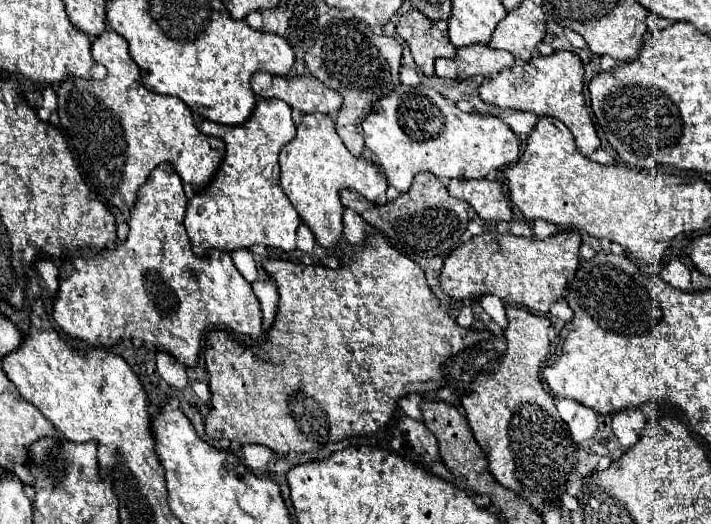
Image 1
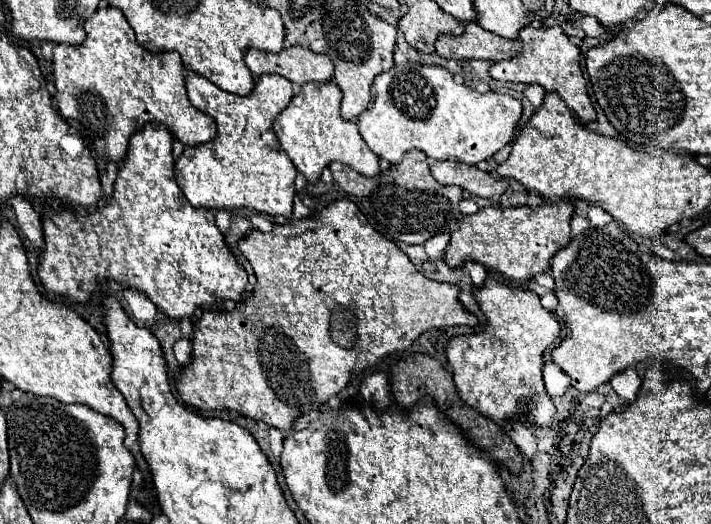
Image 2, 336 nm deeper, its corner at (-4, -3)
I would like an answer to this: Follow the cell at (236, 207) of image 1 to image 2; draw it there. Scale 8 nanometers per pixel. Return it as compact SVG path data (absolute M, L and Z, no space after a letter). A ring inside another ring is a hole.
M187 73L185 85L191 105L217 123L217 137L213 141L199 147L187 147L175 163L175 179L187 201L195 209L249 209L273 219L291 219L297 169L287 159L287 153L281 149L273 131L277 115L293 99L291 83L281 75L263 75L245 97L227 93L193 73Z

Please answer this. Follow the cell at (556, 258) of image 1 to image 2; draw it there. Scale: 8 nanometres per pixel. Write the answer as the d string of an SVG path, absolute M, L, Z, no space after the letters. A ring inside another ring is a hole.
M543 203L539 207L485 207L475 215L465 217L461 227L451 233L449 247L445 249L445 263L451 269L463 267L467 261L481 263L483 267L505 275L515 283L527 283L535 275L549 269L551 257L569 245L569 221L575 209L571 203L561 205Z

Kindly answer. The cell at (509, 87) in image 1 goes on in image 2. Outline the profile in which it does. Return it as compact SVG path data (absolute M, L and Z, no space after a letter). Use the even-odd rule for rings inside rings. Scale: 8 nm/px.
M525 27L519 33L519 39L523 41L523 49L519 57L509 61L499 61L491 65L489 75L495 81L509 81L509 83L525 83L525 85L541 85L549 93L557 93L569 111L585 125L597 119L595 109L591 105L591 99L587 95L587 85L581 73L581 51L579 47L561 31L561 27Z

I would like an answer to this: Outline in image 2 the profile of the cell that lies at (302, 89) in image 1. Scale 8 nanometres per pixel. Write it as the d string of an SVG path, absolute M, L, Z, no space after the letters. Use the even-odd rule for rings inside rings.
M301 45L283 49L281 53L249 49L245 63L255 77L277 73L297 85L325 83L333 79L333 63L329 61L329 57L313 53Z

